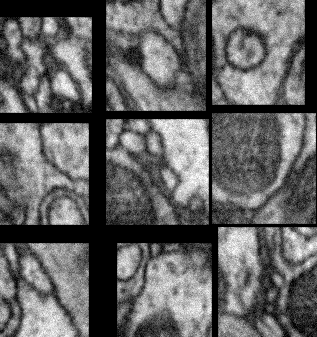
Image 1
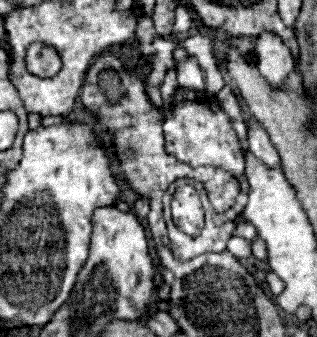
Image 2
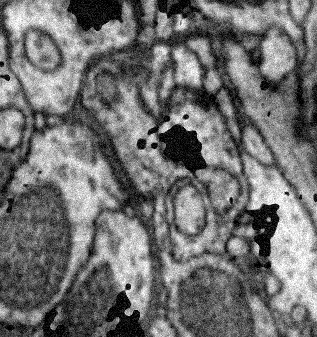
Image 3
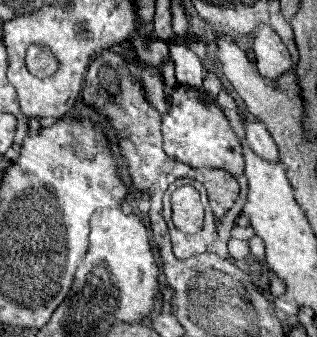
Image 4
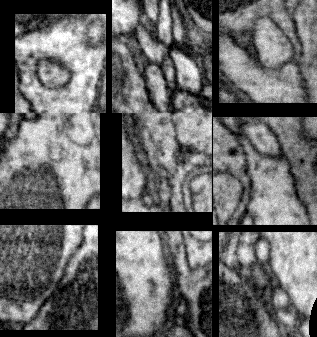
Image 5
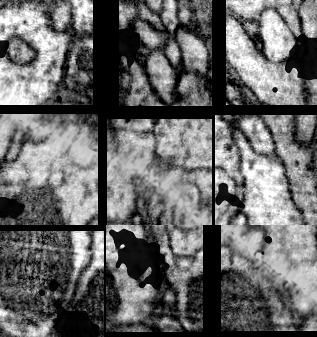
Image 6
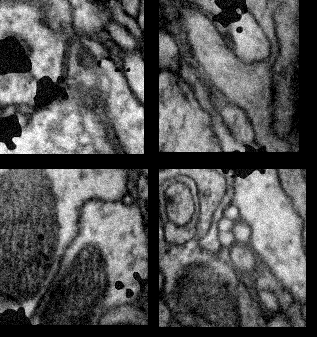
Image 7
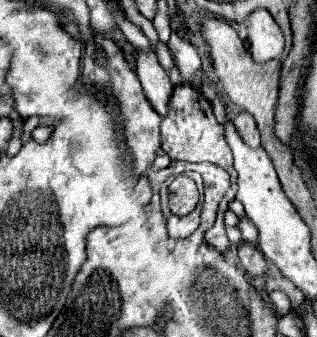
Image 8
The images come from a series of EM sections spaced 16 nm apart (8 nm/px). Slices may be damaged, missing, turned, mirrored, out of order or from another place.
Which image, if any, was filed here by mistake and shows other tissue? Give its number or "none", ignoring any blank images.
none

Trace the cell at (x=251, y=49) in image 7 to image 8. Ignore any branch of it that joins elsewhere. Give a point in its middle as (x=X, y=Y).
(x=266, y=41)

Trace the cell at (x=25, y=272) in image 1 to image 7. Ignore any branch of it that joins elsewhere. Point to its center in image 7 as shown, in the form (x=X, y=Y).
(x=237, y=121)

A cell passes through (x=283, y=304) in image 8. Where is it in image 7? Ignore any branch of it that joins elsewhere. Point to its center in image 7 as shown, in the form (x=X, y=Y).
(x=269, y=302)

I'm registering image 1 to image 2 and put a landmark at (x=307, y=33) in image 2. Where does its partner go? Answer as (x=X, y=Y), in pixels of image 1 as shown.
(x=193, y=32)

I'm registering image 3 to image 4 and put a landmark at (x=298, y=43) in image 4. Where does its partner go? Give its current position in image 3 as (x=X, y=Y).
(x=306, y=43)

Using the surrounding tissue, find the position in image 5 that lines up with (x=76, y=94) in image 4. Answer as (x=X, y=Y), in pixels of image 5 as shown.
(x=91, y=103)

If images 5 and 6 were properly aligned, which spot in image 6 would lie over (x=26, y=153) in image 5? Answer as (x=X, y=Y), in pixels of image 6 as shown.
(x=25, y=178)

